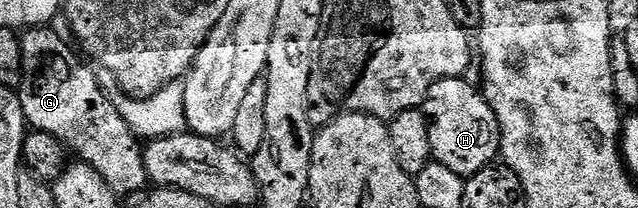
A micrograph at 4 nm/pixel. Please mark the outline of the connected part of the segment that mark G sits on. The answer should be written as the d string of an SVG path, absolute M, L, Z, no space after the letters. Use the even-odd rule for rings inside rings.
M43 27L28 28L24 32L28 33L19 37L19 50L23 52L23 74L17 86L17 100L24 122L32 130L55 137L71 153L75 152L75 157L91 165L110 190L115 185L135 185L135 181L148 181L142 148L137 147L138 140L119 113L118 106L99 90L98 83L91 78L90 73L67 54L66 45L51 30L39 28Z

